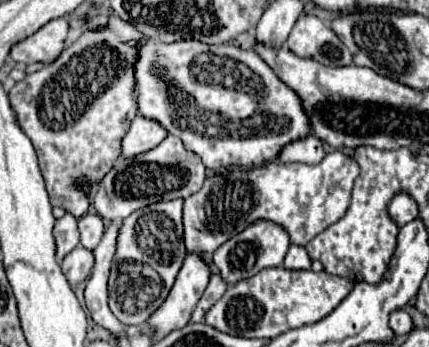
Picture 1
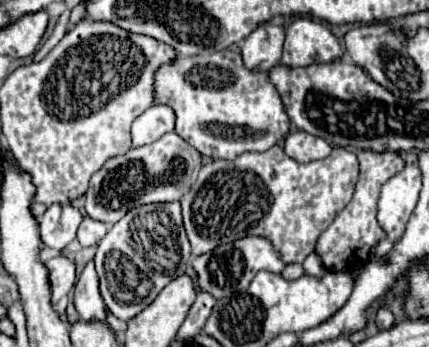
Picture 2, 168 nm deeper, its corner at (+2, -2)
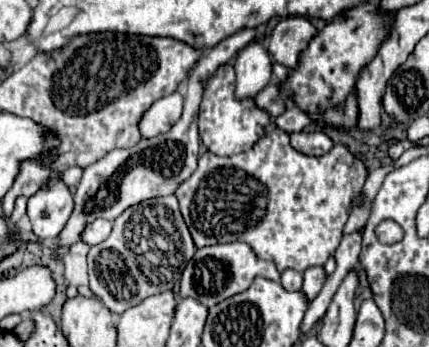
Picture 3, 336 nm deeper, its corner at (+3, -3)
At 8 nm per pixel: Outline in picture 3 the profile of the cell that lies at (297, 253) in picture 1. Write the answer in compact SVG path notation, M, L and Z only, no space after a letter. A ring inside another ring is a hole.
M287 269L283 275L281 275L281 285L287 289L287 291L299 291L301 289L301 283L303 283L303 275L295 269Z

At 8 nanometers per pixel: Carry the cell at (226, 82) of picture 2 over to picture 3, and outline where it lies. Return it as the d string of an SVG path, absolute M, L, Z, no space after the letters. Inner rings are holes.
M231 63L217 67L217 71L207 79L199 109L199 139L201 143L215 155L235 155L241 151L249 151L261 137L269 135L277 129L273 117L257 107L255 99L237 99L235 97L235 69Z

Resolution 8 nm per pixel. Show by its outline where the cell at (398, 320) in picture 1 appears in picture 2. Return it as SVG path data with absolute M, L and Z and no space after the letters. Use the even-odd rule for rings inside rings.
M380 308L378 314L376 314L376 318L374 318L374 322L376 322L378 330L386 330L386 328L392 328L392 324L394 324L394 316L392 316L390 310Z

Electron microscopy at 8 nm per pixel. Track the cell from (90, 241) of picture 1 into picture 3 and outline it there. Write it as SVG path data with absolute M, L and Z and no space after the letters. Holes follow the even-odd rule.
M97 219L85 227L85 231L81 233L81 241L87 243L89 247L93 247L93 245L105 241L109 237L109 233L111 233L111 221Z

